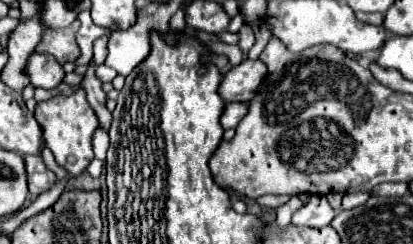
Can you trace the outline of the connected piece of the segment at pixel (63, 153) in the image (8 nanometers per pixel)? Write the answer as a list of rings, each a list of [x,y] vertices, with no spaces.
[[[78,89],[70,97],[54,97],[50,101],[38,103],[34,117],[38,119],[38,125],[42,127],[44,145],[54,153],[56,163],[66,169],[68,177],[76,177],[82,171],[86,171],[86,167],[94,159],[92,137],[94,137],[94,131],[98,129],[98,119],[94,111],[90,109],[90,105],[86,103],[84,89]]]

